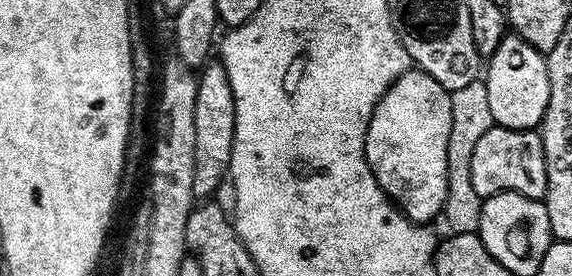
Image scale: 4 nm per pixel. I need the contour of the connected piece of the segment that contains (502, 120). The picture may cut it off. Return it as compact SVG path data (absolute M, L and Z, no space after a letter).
M507 34L500 46L488 57L484 68L484 79L488 86L488 102L492 118L500 128L512 130L534 130L539 127L548 110L548 70L546 56L536 51L524 38Z

